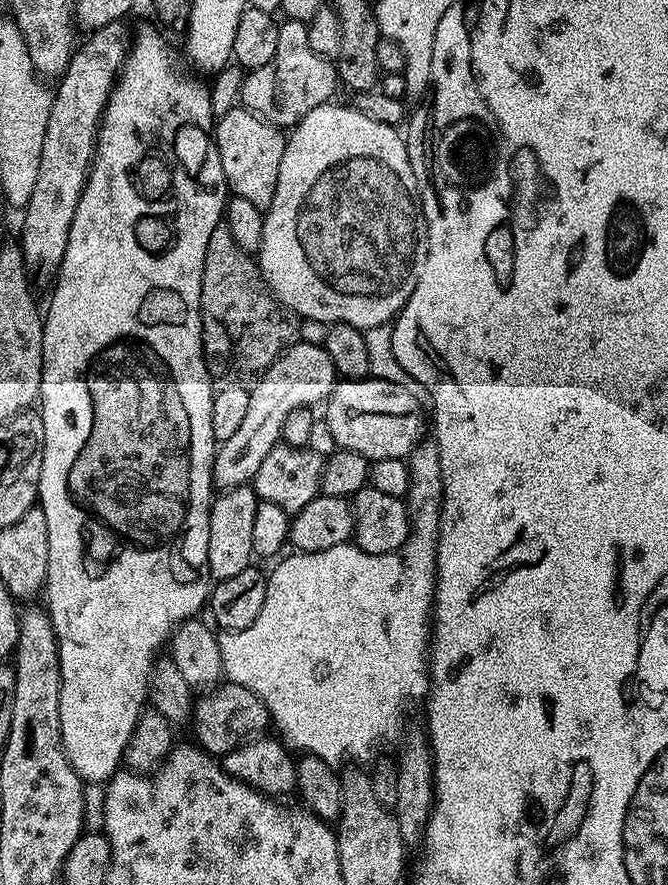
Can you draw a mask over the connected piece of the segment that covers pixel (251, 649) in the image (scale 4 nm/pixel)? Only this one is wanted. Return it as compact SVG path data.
M421 442L406 460L408 466L408 518L412 521L412 530L408 541L392 554L366 554L351 543L330 546L330 550L317 552L296 552L285 555L273 572L267 573L266 602L262 602L262 611L246 630L237 632L221 631L218 639L222 652L224 676L238 686L246 686L266 706L271 723L281 732L279 735L293 749L301 748L301 753L322 758L322 762L340 766L344 756L348 760L368 760L380 744L399 741L406 727L404 715L408 712L411 700L427 697L430 687L430 613L436 590L436 540L440 536L440 504L444 501L442 486L442 462L438 462L438 446L435 442Z

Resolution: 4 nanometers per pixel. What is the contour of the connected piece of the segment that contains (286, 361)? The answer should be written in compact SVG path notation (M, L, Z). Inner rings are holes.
M297 342L285 348L280 357L251 385L250 407L246 409L246 418L239 424L238 431L217 447L212 467L215 487L227 490L243 484L251 485L266 454L281 443L282 422L286 422L294 410L323 405L337 383L334 362L330 362L330 354L320 344Z

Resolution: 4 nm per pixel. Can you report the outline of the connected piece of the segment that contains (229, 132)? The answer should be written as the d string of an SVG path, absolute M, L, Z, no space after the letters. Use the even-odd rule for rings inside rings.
M235 107L221 116L219 113L214 124L218 158L222 158L222 170L226 174L229 193L247 198L249 202L254 202L254 206L266 210L270 202L274 202L278 166L282 166L286 136L281 129L266 123L247 108Z

